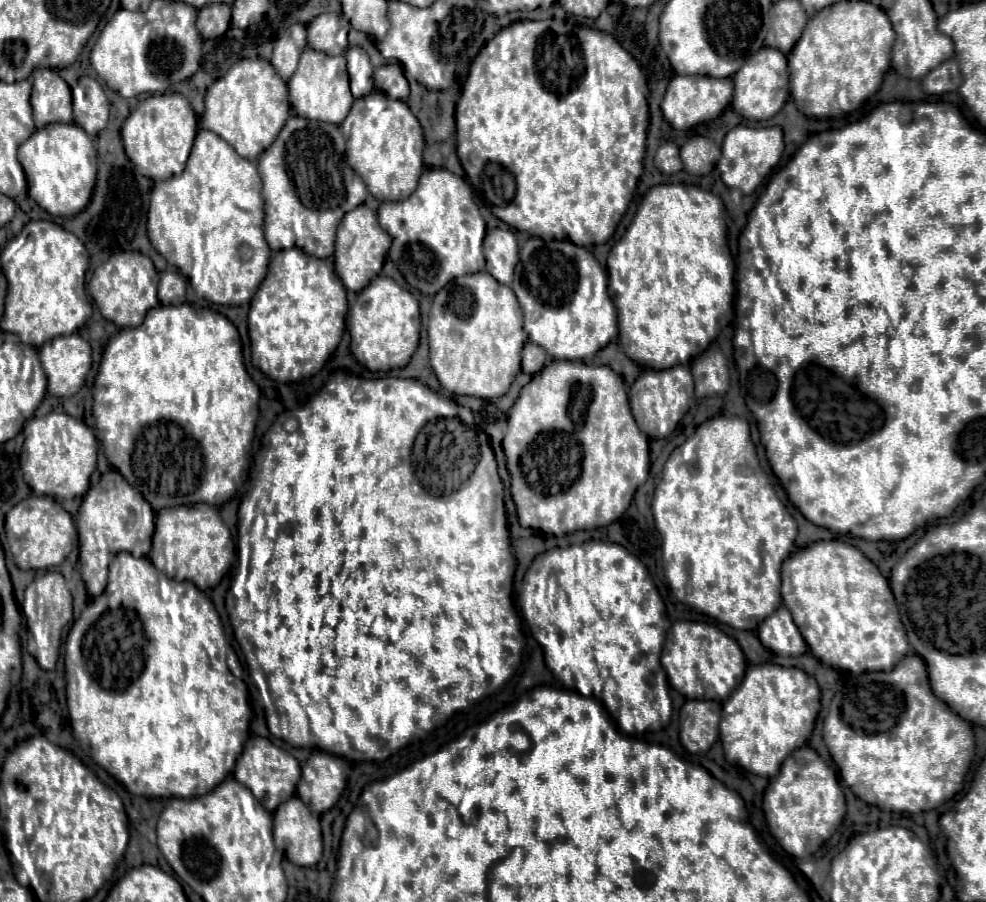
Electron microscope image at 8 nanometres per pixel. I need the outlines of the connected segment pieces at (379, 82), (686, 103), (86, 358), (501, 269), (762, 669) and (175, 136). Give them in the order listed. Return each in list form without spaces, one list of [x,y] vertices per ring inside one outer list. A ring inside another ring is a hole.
[[[393,62],[393,64],[377,68],[375,70],[375,88],[385,92],[389,98],[405,102],[409,96],[409,84],[407,84],[407,78],[403,76],[401,64]]]
[[[675,76],[669,82],[667,92],[661,100],[661,110],[665,120],[675,130],[685,130],[701,122],[715,120],[729,106],[729,102],[731,102],[731,78],[715,80],[709,76]]]
[[[79,334],[57,336],[39,348],[51,396],[73,396],[91,368],[91,346]]]
[[[488,230],[483,240],[483,254],[487,260],[487,272],[501,284],[511,284],[515,264],[519,262],[517,238],[511,230]]]
[[[777,664],[749,666],[743,686],[739,684],[723,704],[719,734],[725,760],[751,774],[773,778],[785,756],[809,740],[821,708],[819,694],[815,678],[807,676],[801,668],[783,668]]]
[[[179,92],[149,96],[145,102],[139,102],[139,106],[129,114],[129,118],[121,126],[121,138],[127,158],[135,164],[135,168],[143,176],[155,182],[167,180],[183,172],[195,134],[197,134],[197,116],[191,110],[187,98],[181,96]]]

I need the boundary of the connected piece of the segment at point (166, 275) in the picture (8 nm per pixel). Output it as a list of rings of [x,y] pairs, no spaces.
[[[163,272],[157,288],[157,298],[161,304],[183,304],[185,302],[185,286],[187,280],[179,272]]]

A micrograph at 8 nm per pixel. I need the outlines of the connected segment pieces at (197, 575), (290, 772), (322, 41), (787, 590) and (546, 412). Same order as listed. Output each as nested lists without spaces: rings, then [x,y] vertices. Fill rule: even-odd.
[[[191,504],[179,508],[163,508],[163,512],[157,512],[149,558],[161,572],[169,576],[175,572],[177,580],[191,580],[199,590],[209,590],[219,584],[221,578],[231,570],[236,548],[231,532],[221,520],[217,508],[209,504]]]
[[[253,736],[245,748],[243,754],[237,758],[235,764],[235,780],[239,780],[241,784],[245,784],[247,788],[251,788],[253,796],[267,808],[267,810],[275,810],[283,800],[289,800],[295,794],[297,782],[299,782],[301,770],[299,770],[299,762],[287,754],[285,750],[277,748],[271,740],[261,738],[261,736]]]
[[[325,12],[315,16],[307,24],[307,42],[319,52],[329,52],[335,46],[335,34],[339,30],[339,16],[335,12]]]
[[[819,540],[789,556],[781,568],[781,596],[815,658],[853,674],[891,670],[909,650],[887,578],[851,544]]]
[[[553,360],[545,366],[521,388],[517,402],[509,412],[503,450],[511,474],[511,496],[519,524],[545,535],[563,536],[575,530],[595,530],[613,524],[625,514],[635,490],[649,476],[649,439],[639,432],[631,416],[623,378],[609,366],[569,360]],[[559,496],[565,496],[565,504],[559,504]]]

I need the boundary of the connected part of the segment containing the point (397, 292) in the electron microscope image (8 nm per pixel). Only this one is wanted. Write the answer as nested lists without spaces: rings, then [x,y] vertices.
[[[383,274],[375,276],[375,280],[371,280],[371,284],[359,292],[349,310],[351,352],[357,362],[367,366],[371,372],[387,372],[407,366],[419,344],[419,328],[419,302],[409,290],[401,288],[393,278]]]

